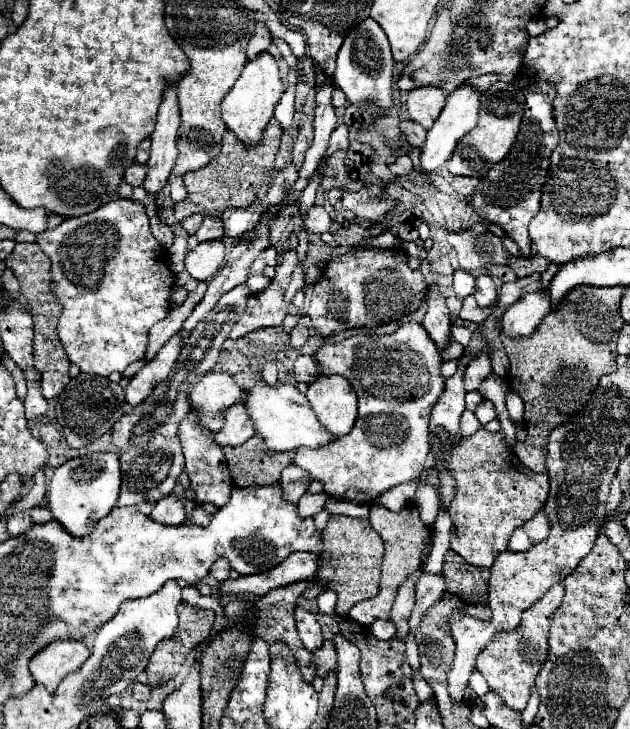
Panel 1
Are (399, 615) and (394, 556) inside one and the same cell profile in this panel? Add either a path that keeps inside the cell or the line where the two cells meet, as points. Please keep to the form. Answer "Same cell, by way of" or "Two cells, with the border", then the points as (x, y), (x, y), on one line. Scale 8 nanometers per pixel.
Two cells, with the border (389, 619), (398, 588), (405, 581), (408, 581), (413, 573), (420, 570)

